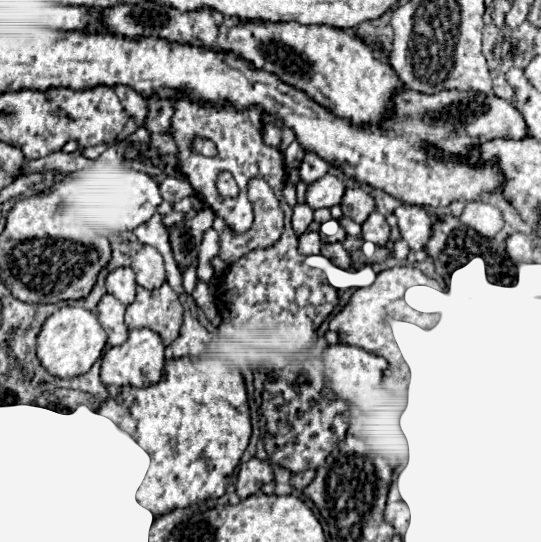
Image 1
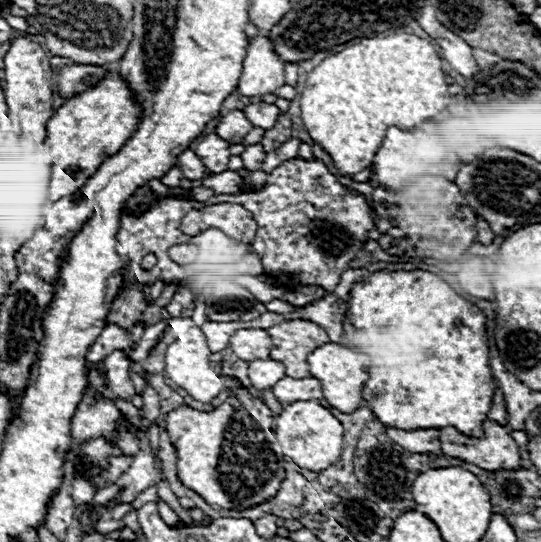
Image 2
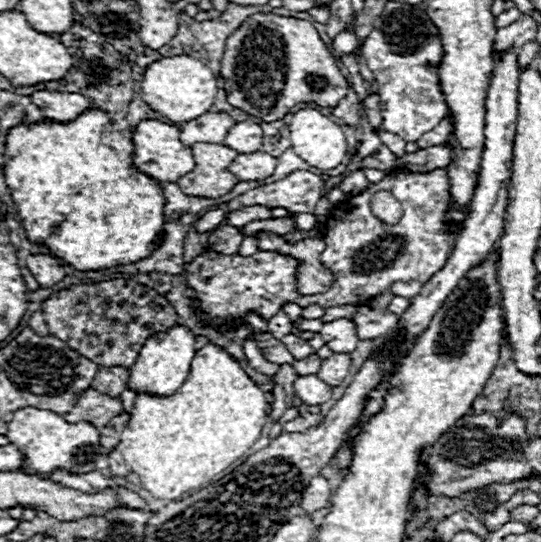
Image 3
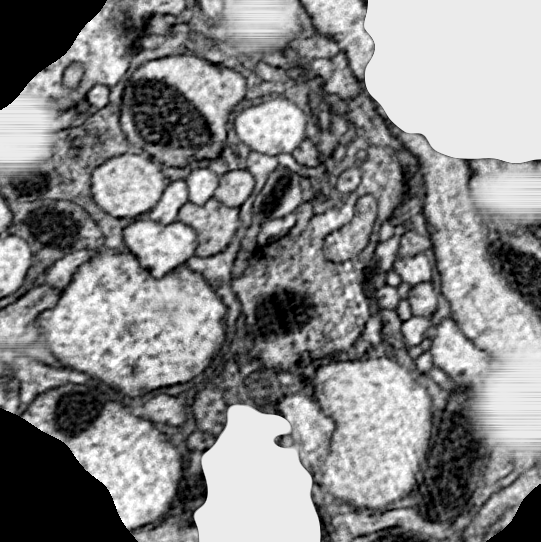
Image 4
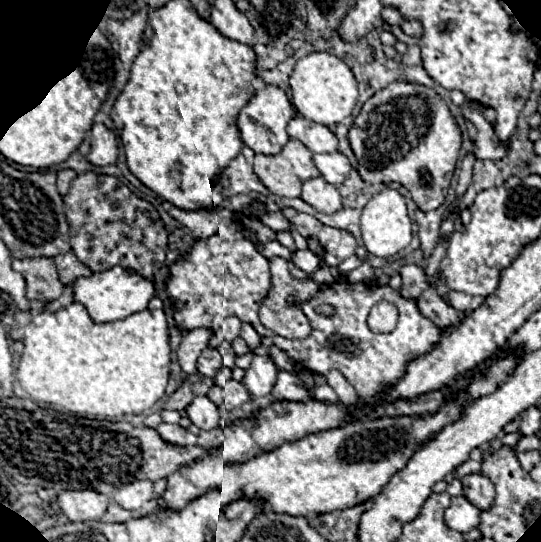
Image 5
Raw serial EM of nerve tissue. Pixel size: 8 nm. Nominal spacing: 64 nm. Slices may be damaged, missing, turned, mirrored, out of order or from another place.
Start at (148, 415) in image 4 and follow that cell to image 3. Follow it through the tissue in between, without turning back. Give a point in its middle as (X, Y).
(49, 272)

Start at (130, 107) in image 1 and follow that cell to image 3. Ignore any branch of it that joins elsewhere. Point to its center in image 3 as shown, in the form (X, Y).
(439, 135)

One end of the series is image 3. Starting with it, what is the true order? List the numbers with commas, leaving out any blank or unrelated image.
3, 5, 1, 2, 4

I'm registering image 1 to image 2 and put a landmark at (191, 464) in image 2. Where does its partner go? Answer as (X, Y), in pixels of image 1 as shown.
(33, 214)

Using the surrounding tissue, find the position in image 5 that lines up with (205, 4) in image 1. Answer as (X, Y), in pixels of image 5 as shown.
(476, 419)

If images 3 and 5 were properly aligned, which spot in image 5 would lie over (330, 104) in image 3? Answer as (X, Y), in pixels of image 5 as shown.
(420, 206)

